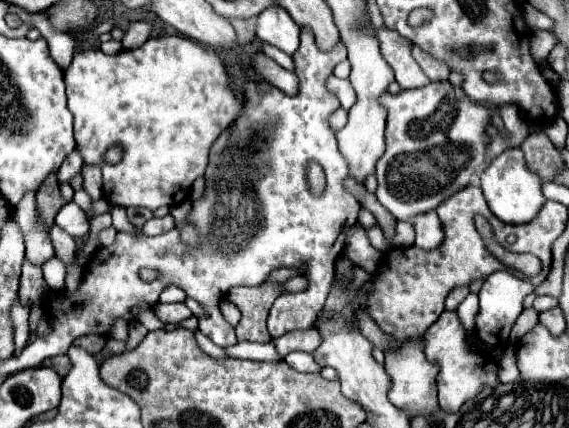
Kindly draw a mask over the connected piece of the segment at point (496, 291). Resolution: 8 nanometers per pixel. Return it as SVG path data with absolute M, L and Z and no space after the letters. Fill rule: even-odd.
M499 270L488 276L478 294L479 298L479 314L477 314L477 322L475 322L475 332L477 338L487 344L487 346L505 346L509 342L509 332L517 320L517 316L523 310L523 300L527 294L533 292L533 284L525 282L513 274L509 274L507 270Z

